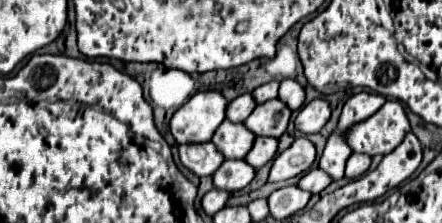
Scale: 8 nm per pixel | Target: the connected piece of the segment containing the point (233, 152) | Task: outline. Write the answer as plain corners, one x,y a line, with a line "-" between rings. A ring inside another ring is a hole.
224,120
218,132
212,136
212,142
226,158
244,158
250,152
254,140
256,140
254,132
250,132
242,122
236,124
230,120

